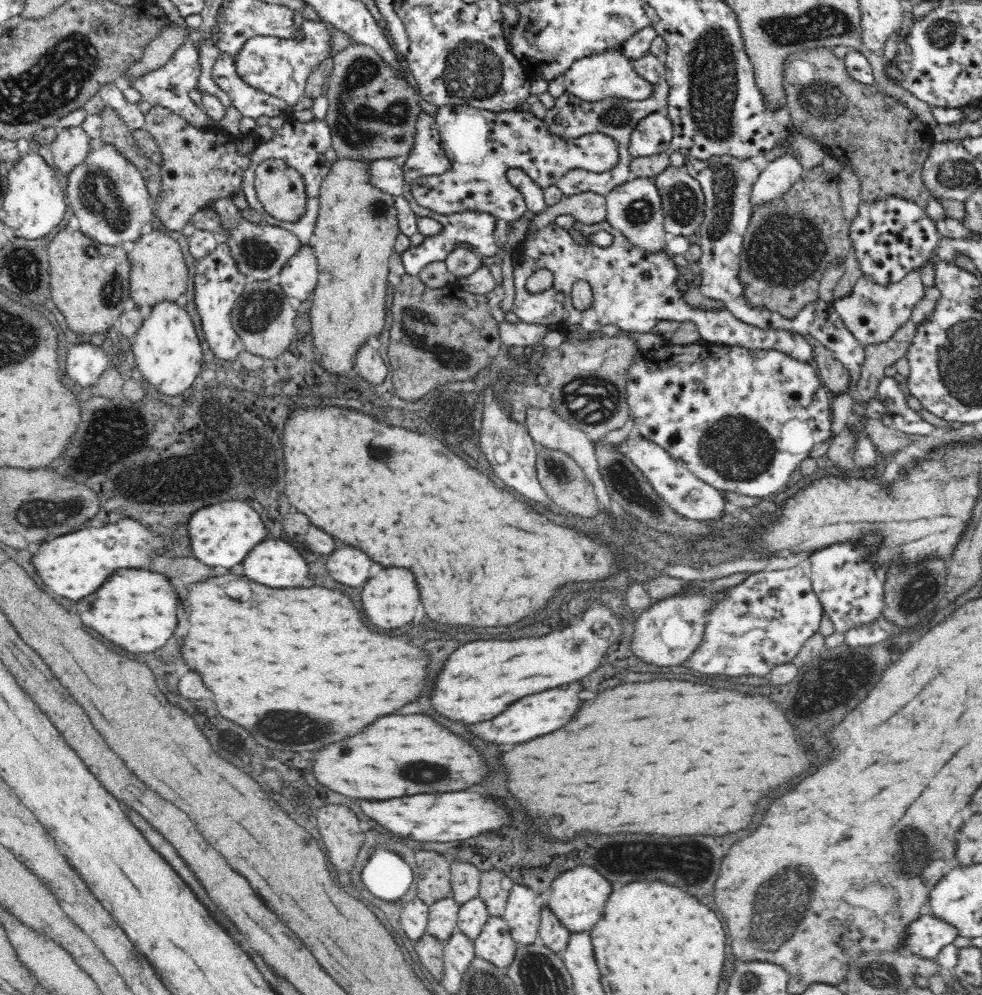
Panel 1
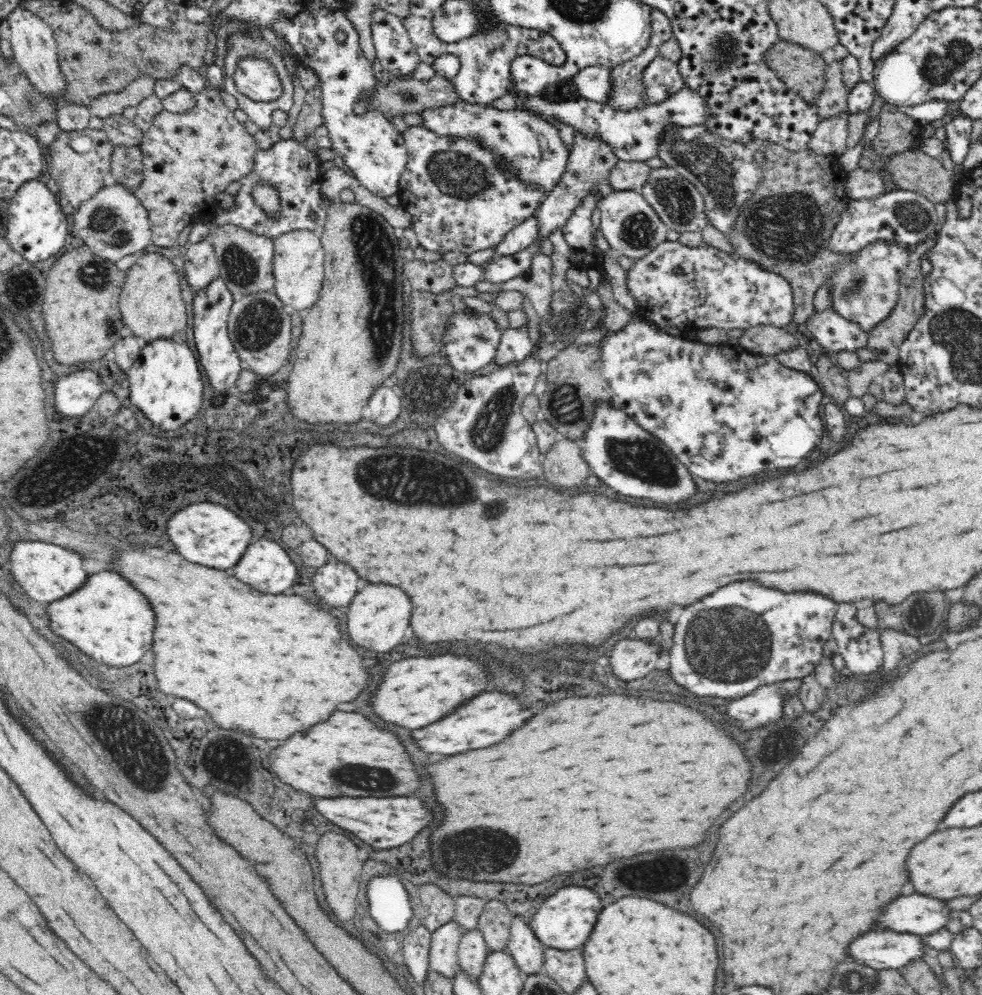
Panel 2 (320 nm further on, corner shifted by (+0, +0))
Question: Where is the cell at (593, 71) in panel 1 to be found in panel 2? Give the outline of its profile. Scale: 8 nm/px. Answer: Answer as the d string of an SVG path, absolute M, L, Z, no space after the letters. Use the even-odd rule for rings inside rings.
M587 66L574 78L582 99L606 103L610 94L611 70L603 66Z

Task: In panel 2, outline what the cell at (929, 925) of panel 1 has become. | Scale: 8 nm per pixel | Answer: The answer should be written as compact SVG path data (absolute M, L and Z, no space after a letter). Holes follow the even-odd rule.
M872 930L850 944L850 956L855 963L877 971L898 970L922 958L922 942L918 935Z

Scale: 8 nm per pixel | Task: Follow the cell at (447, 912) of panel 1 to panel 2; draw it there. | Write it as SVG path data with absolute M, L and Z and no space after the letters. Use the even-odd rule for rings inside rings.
M452 920L431 934L429 968L446 979L459 973L459 942L465 933L464 927Z

